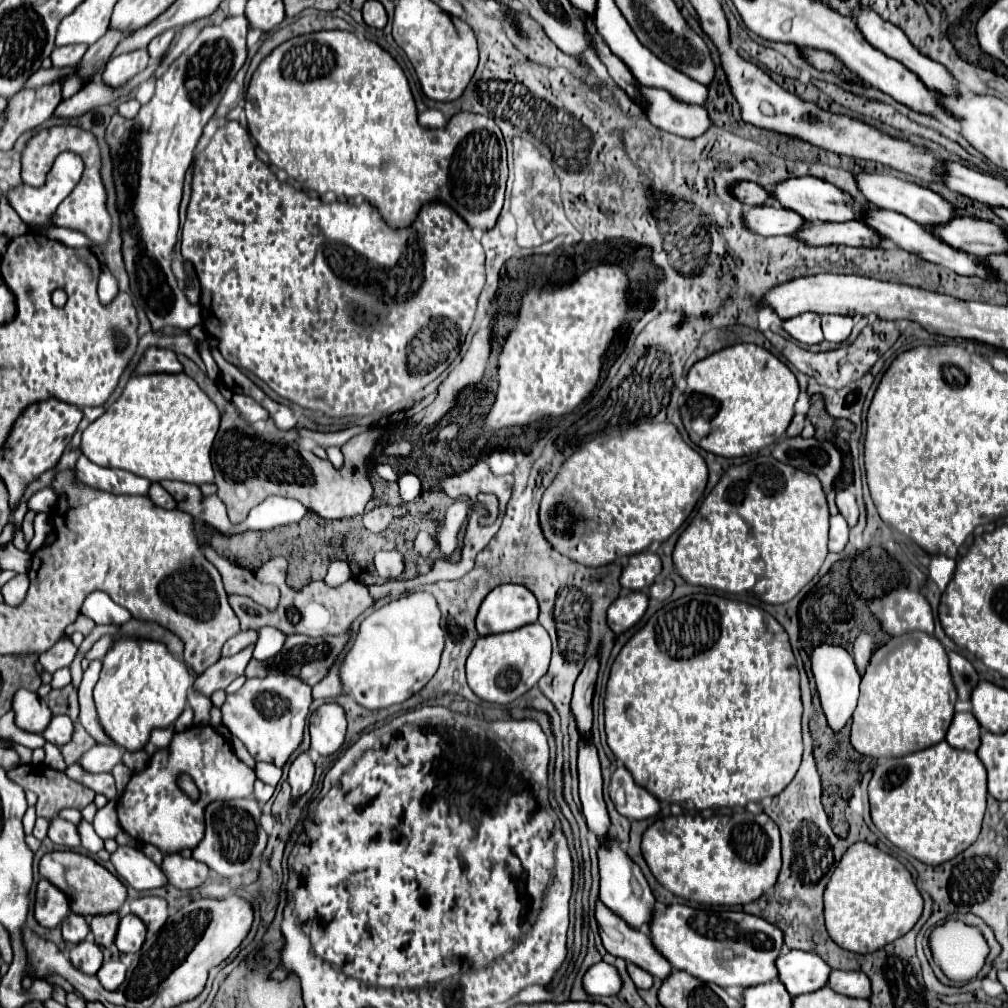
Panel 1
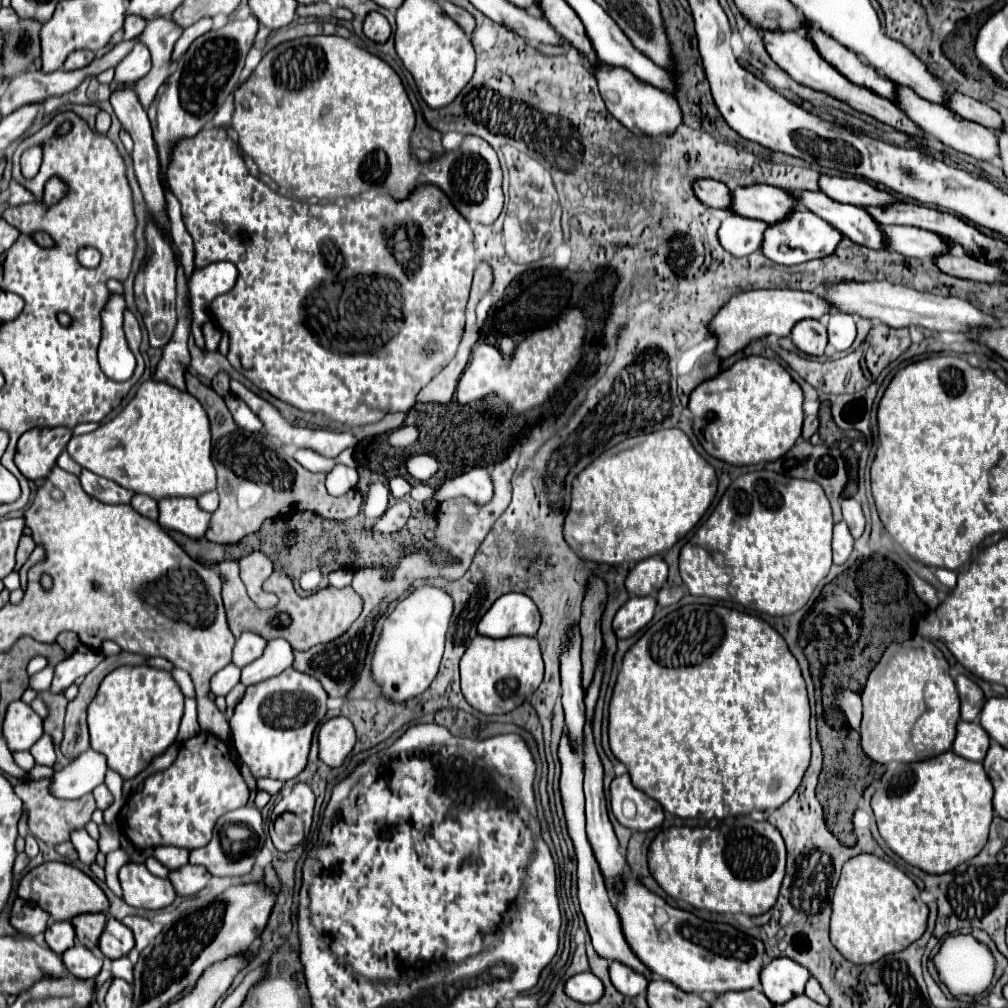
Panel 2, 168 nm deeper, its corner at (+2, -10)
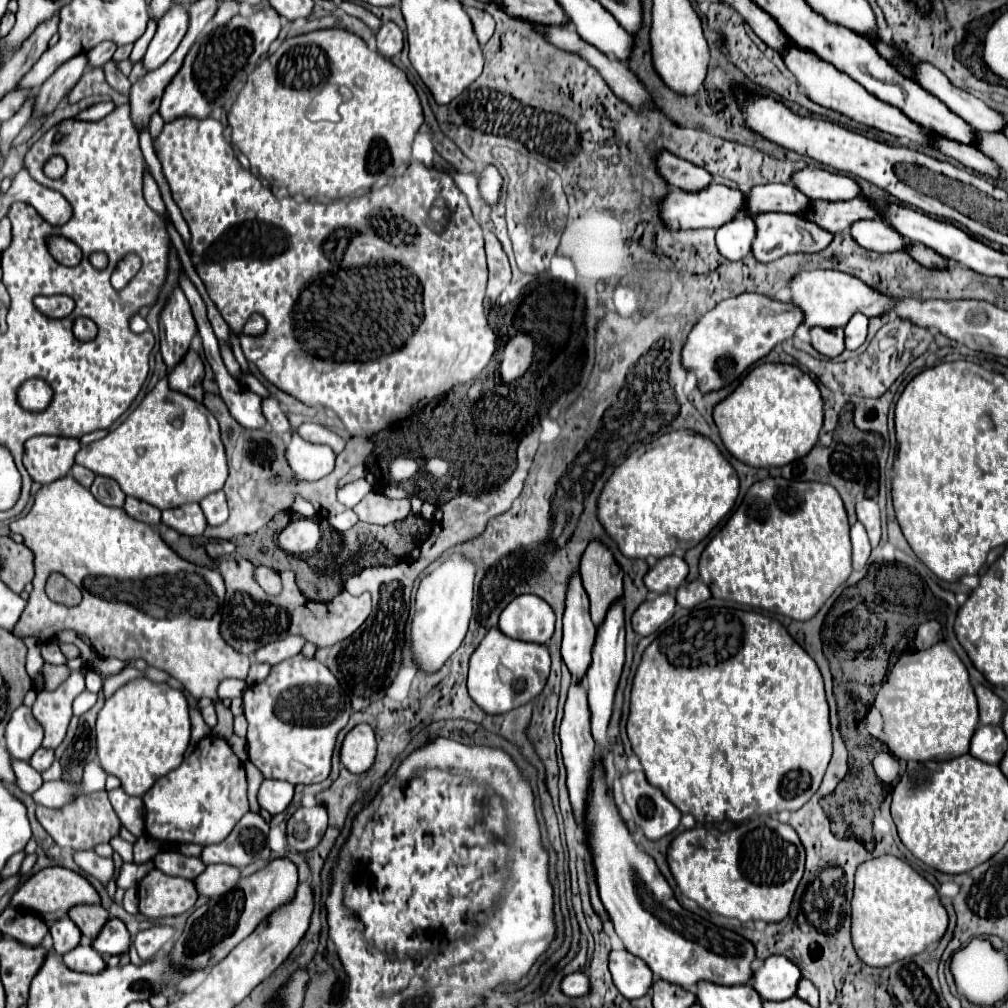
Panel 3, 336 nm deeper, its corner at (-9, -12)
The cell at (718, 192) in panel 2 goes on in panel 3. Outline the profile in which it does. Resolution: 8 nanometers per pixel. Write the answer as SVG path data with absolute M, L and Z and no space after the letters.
M667 151L659 155L657 163L659 163L659 173L669 181L669 185L679 187L683 191L693 191L693 193L701 191L703 187L709 187L713 179L705 169L689 161L683 161Z

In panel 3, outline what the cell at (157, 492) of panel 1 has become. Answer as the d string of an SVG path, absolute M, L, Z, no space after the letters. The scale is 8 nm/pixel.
M127 497L123 509L133 517L133 519L139 519L143 523L149 523L149 525L159 525L161 523L161 511L141 499L135 499L135 497Z

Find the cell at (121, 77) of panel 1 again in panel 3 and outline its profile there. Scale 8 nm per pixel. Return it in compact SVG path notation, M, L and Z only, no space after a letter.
M173 5L171 11L159 21L157 33L151 39L147 53L141 61L145 71L153 71L153 69L161 67L161 63L165 63L169 59L169 55L177 49L185 31L187 31L187 9Z

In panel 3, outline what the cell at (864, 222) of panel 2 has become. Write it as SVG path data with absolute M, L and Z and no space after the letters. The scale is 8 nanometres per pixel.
M759 185L747 193L747 207L759 213L805 213L811 209L811 199L793 185Z

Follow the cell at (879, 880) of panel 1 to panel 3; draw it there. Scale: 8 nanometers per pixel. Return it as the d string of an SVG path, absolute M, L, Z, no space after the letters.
M881 855L857 867L855 893L851 899L851 937L853 937L853 947L863 963L871 967L887 967L899 959L917 955L937 945L945 929L947 929L947 911L939 903L939 895L935 887L929 881L925 881L915 869L911 869L905 861L893 855Z

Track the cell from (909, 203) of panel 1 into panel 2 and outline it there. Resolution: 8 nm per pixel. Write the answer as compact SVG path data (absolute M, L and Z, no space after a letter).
M820 175L818 179L818 189L832 197L834 201L856 205L856 207L868 207L868 205L878 205L886 207L890 203L896 203L898 199L892 197L886 191L880 191L872 187L870 183L854 177L830 177L830 175Z

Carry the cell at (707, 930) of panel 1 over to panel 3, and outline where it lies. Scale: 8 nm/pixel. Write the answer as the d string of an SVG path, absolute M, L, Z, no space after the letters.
M599 765L595 767L591 789L593 795L589 797L587 825L599 895L625 949L643 959L655 979L681 985L683 989L693 989L701 981L729 987L747 985L753 975L751 965L755 961L755 945L731 929L717 927L703 917L685 911L677 903L653 857L635 845L621 821L609 793L605 771Z

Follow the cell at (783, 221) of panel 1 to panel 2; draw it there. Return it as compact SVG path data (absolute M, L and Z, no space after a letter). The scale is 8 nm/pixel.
M730 213L718 229L718 239L728 253L732 253L734 257L744 257L760 249L760 241L764 239L766 227L768 225L764 225L764 221Z

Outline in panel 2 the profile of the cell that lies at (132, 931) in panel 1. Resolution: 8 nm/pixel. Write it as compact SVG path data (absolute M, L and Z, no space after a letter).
M110 917L104 927L104 935L100 935L98 947L100 947L102 955L108 959L124 957L134 947L132 931L126 925L122 925L120 921L116 921L114 917Z

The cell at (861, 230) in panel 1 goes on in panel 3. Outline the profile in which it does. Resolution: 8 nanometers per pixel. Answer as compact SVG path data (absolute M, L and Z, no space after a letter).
M761 213L759 219L755 219L755 223L757 223L757 237L753 255L761 263L769 263L793 253L819 253L827 249L827 245L831 245L833 241L833 233L811 223L807 217L795 213Z

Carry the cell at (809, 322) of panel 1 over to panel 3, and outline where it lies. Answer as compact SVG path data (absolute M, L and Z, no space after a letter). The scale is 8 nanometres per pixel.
M815 327L809 331L811 335L811 345L815 347L815 351L819 351L821 355L833 359L837 355L843 353L845 345L843 345L843 329L823 329L823 327Z

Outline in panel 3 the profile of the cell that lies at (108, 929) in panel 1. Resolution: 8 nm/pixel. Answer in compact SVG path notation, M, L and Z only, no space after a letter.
M91 905L91 907L73 907L69 919L81 929L81 933L89 939L95 939L99 931L105 927L109 921L109 911L103 909L101 905Z

